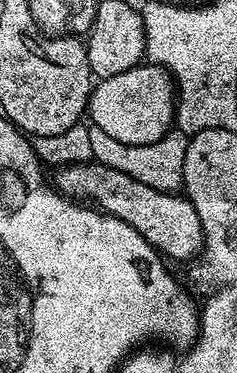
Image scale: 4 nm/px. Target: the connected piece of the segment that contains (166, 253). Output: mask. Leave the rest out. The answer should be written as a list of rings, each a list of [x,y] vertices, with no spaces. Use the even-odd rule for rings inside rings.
[[[94,160],[72,166],[60,166],[54,174],[54,189],[64,198],[80,204],[94,204],[103,213],[125,220],[125,224],[136,230],[164,259],[172,263],[190,263],[198,259],[203,248],[201,220],[193,204],[182,193],[158,190],[148,182]]]

